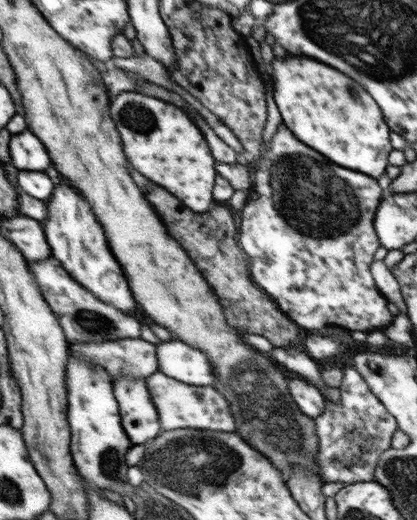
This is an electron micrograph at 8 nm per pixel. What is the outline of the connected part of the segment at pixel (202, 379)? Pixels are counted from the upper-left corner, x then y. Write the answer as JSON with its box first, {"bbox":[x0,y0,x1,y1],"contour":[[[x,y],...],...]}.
{"bbox":[156,340,216,386],"contour":[[[179,340],[156,345],[158,371],[187,385],[211,386],[216,378],[209,358]]]}

